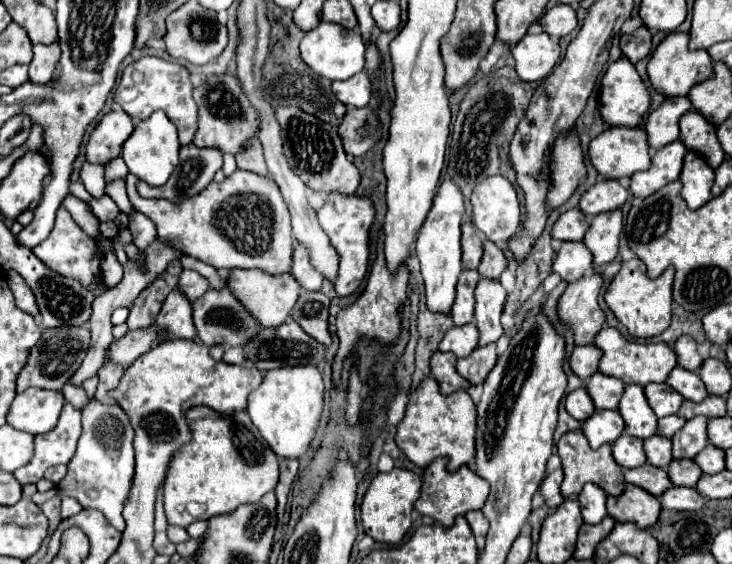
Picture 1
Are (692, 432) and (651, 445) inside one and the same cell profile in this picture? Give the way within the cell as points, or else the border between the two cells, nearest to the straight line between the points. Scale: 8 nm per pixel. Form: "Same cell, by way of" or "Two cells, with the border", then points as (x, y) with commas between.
Two cells, with the border (671, 439), (673, 444), (673, 459)

